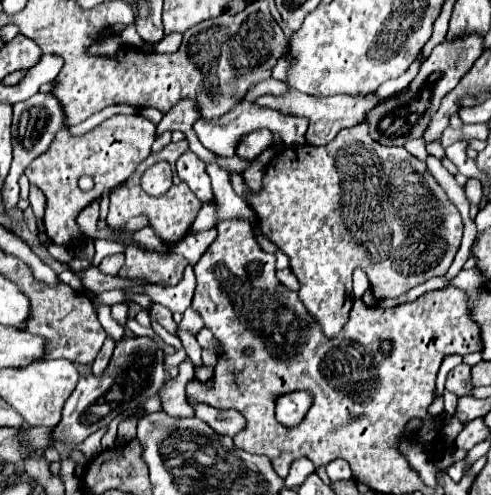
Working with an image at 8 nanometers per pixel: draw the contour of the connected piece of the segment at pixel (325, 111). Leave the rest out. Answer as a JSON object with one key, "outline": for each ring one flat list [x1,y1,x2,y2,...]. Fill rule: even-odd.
{"outline":[[288,91,286,95,264,95,264,97,258,97,256,99,256,105,260,107,270,107,270,109,276,109,284,115,294,115,294,117,306,117,308,119,308,133,306,133,306,141,310,145,328,145,340,129,346,129,346,127,354,127,358,123,364,121,364,115,370,107,378,105,378,99,376,95,360,95,360,97,350,97,350,95,334,95,334,97,310,97,306,93,298,93,298,91]]}

